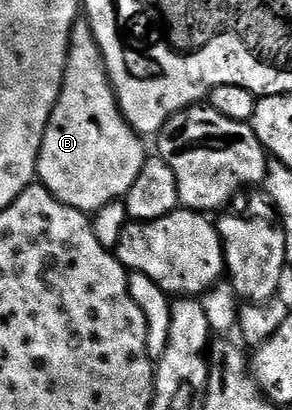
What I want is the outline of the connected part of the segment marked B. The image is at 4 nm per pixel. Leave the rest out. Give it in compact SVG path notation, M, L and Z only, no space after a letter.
M76 22L67 49L63 87L39 149L38 181L66 206L94 215L110 202L126 199L133 180L141 176L141 168L149 157L148 151L143 151L143 142L119 109L119 97L111 86L107 64L91 31L91 23Z

